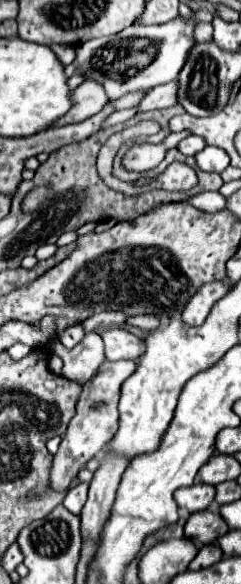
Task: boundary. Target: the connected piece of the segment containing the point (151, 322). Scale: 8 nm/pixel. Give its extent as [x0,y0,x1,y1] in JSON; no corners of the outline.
[126,315,160,331]

